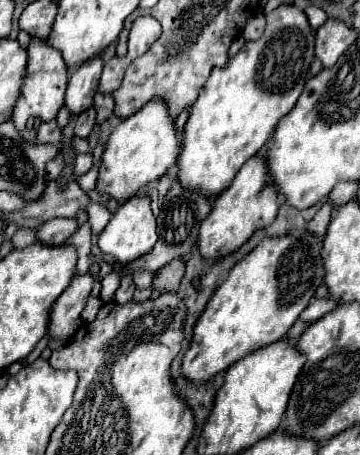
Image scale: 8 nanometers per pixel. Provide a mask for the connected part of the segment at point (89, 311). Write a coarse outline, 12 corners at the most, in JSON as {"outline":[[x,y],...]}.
{"outline":[[89,295],[81,317],[93,322],[102,307],[99,297]]}

